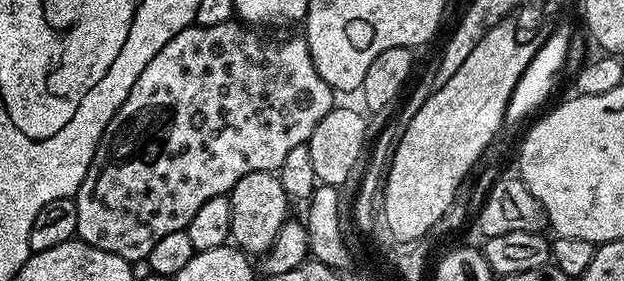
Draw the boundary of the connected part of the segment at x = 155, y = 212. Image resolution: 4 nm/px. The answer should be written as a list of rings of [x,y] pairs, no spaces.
[[[229,19],[225,23],[217,26],[192,26],[181,30],[141,70],[141,78],[133,82],[133,90],[125,98],[125,102],[113,114],[97,150],[93,154],[93,162],[81,182],[78,192],[73,199],[77,206],[77,236],[84,240],[89,246],[97,246],[97,250],[105,250],[109,254],[117,254],[121,258],[132,262],[146,261],[149,250],[161,242],[161,238],[166,238],[168,234],[177,234],[186,232],[189,222],[193,222],[193,214],[209,202],[209,198],[218,196],[227,196],[245,174],[254,172],[275,172],[281,162],[297,146],[306,144],[307,139],[317,130],[317,122],[329,114],[329,110],[336,107],[336,93],[327,85],[325,78],[317,74],[317,66],[309,54],[309,46],[306,39],[299,40],[271,40],[267,41],[265,37],[258,36],[258,31],[252,30],[248,25],[242,22],[236,22]]]

